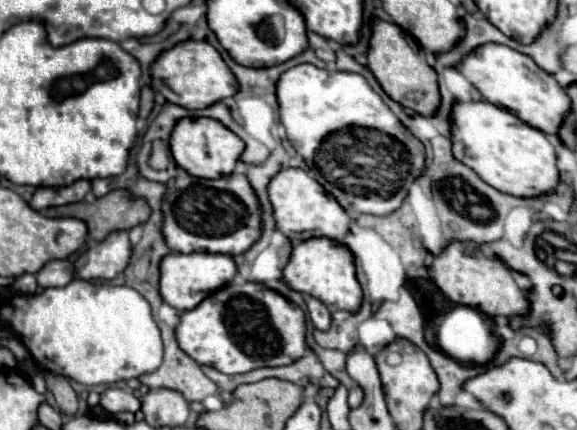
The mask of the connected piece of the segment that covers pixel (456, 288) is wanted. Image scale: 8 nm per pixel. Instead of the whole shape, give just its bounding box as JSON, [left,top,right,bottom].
[428,241,528,317]

